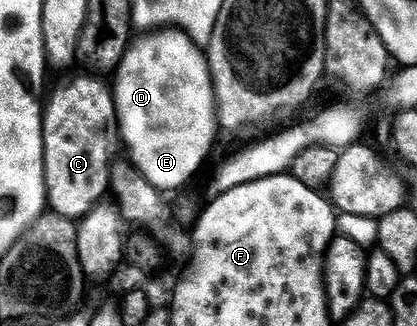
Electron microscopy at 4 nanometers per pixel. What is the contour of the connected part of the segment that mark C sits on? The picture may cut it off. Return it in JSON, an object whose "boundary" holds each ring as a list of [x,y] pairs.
{"boundary":[[[81,77],[75,81],[71,87],[62,87],[54,96],[50,99],[50,107],[45,108],[42,117],[42,145],[46,153],[46,201],[49,210],[55,215],[62,216],[63,219],[73,219],[75,221],[81,221],[86,218],[87,215],[91,214],[95,210],[94,207],[102,199],[102,194],[107,194],[108,188],[110,187],[110,169],[112,166],[112,160],[115,158],[114,155],[114,142],[117,144],[120,139],[119,127],[117,125],[118,115],[114,109],[114,97],[109,86],[106,87],[105,82],[97,81],[92,77]]]}

